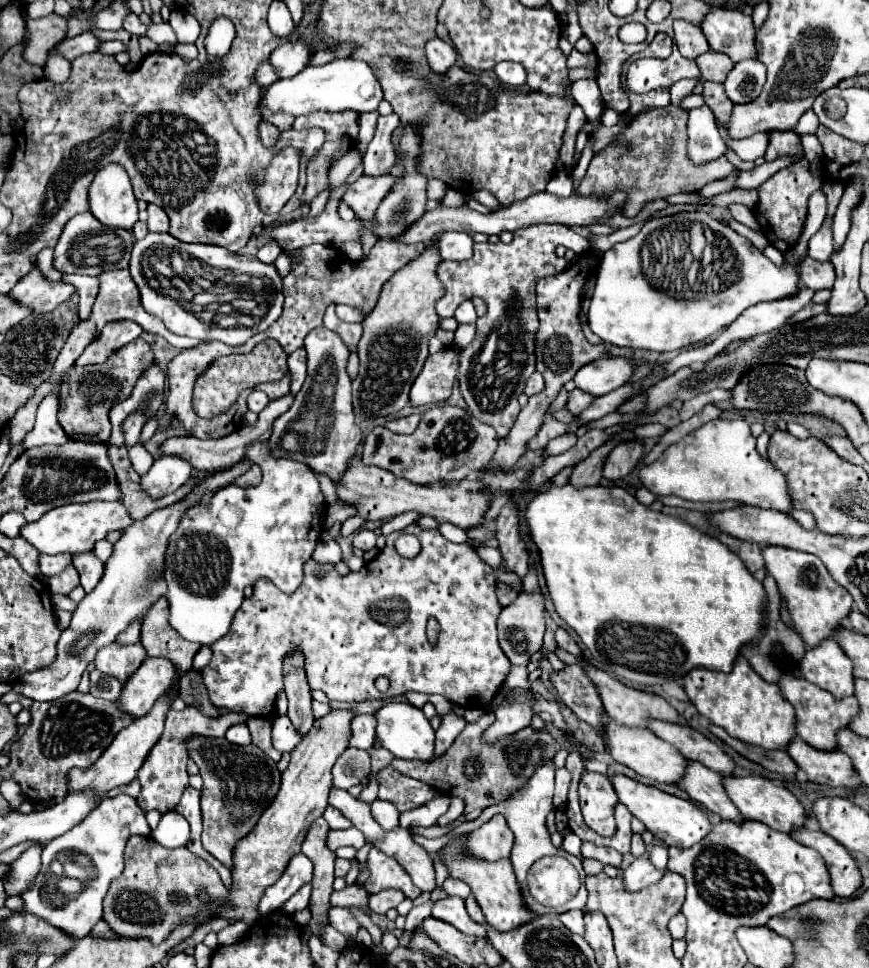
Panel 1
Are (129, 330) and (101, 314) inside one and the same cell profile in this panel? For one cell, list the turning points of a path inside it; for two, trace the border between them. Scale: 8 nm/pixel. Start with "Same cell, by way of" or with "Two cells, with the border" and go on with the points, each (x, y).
Two cells, with the border (73, 366), (76, 359), (84, 352), (84, 349), (95, 340), (95, 336), (98, 336), (108, 323), (130, 320), (141, 325), (143, 330)

